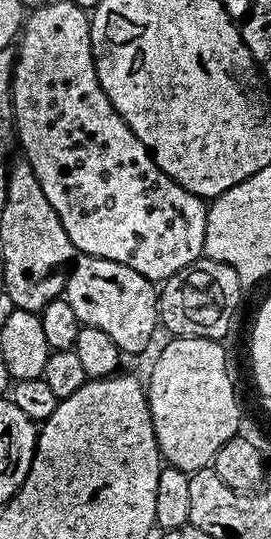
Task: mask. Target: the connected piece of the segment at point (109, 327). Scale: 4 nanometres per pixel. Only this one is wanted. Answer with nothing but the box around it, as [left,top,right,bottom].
[63,255,159,354]

